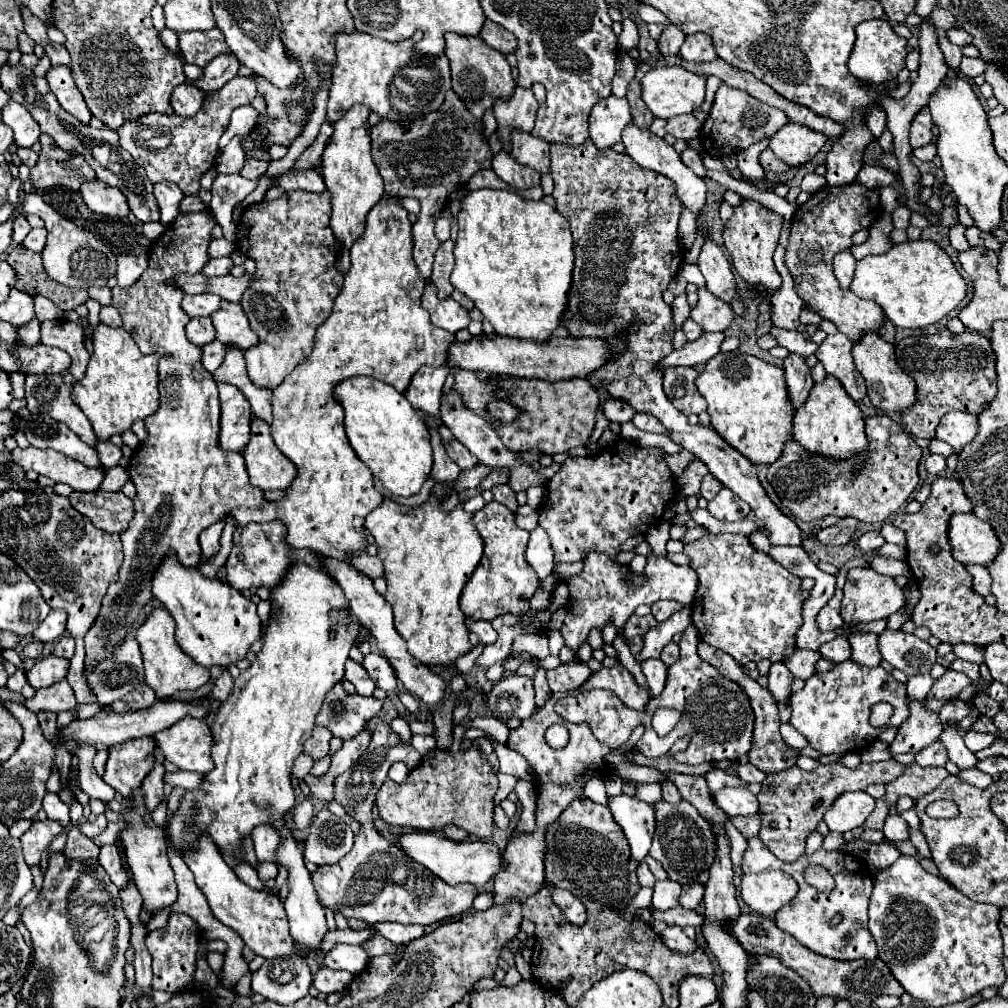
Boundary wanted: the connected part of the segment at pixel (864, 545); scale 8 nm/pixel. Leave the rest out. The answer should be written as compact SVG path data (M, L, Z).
M876 530L866 532L866 534L862 534L862 536L858 538L858 548L860 548L862 552L874 552L874 550L878 550L882 544L884 544L884 538L882 538L882 534L876 532Z

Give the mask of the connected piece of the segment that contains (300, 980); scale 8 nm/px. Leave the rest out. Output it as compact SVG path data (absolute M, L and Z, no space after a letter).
M300 954L266 960L252 974L252 990L278 1004L292 1004L308 994L312 972Z

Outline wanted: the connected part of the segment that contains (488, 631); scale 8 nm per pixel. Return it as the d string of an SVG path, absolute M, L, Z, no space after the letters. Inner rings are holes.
M468 622L468 628L474 630L484 644L494 644L498 640L498 632L492 628L490 622Z

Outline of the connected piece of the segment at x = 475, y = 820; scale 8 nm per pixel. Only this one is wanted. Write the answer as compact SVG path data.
M434 748L422 758L422 764L418 768L410 770L408 778L402 784L386 780L376 794L376 806L378 816L388 826L440 832L446 824L454 824L472 836L490 838L494 830L492 800L496 792L498 778L492 772L490 764L482 760L476 748L470 748L464 754L452 754Z

